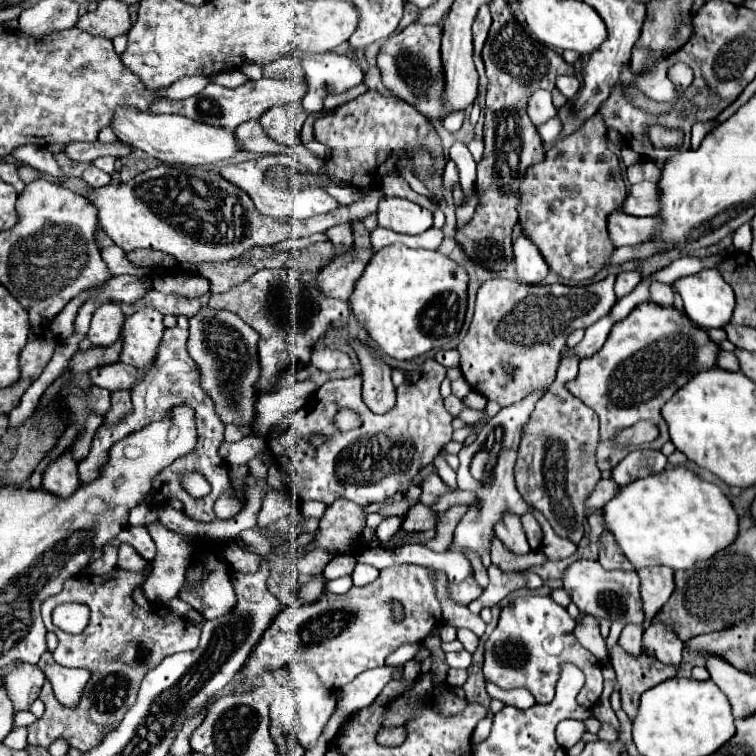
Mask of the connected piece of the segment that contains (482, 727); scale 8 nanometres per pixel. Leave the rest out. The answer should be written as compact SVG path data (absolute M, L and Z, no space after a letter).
M488 717L479 721L472 734L472 740L476 744L484 741L489 736L491 730L491 724L492 724L492 719Z

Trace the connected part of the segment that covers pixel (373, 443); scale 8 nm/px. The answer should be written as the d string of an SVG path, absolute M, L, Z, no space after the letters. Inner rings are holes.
M426 359L418 369L408 371L406 381L396 389L396 405L386 415L374 415L362 401L362 377L352 375L348 379L326 381L314 397L302 407L300 411L290 415L290 427L280 435L282 445L288 449L288 457L300 465L300 481L304 487L298 487L298 495L302 501L322 501L332 505L338 497L350 499L354 503L370 505L370 503L384 503L386 499L394 497L402 485L414 483L416 475L422 467L430 465L434 457L442 451L446 443L452 439L452 415L444 409L440 383L446 377L446 367L442 367L434 359ZM340 407L354 409L362 417L362 425L354 431L342 433L334 427L334 415ZM312 435L322 435L324 443L320 447L310 445Z

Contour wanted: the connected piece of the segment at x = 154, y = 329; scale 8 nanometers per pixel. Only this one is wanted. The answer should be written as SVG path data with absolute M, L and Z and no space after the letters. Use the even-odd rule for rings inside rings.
M150 307L126 317L126 325L122 327L124 349L120 361L136 369L150 369L156 359L164 329L162 313Z

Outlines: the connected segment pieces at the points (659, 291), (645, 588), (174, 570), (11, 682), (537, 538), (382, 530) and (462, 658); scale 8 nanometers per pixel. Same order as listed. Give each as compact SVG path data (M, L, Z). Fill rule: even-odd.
M652 281L650 283L650 299L658 305L672 305L674 303L674 295L670 285L664 285L660 281Z
M642 567L636 573L640 577L646 621L650 621L674 591L674 571L666 567Z
M158 521L146 527L156 543L158 555L152 561L153 570L143 585L143 591L156 603L166 603L178 595L178 589L186 581L186 567L194 553L194 541L160 525Z
M22 663L20 667L12 667L4 677L4 685L14 703L14 711L26 711L38 699L42 683L44 673L36 665Z
M532 513L522 515L522 523L524 523L524 531L526 531L526 537L528 537L530 549L536 551L542 545L542 527Z
M386 517L386 519L378 525L378 539L388 539L390 535L394 535L394 533L402 527L402 519L404 519L404 517Z
M460 651L460 653L446 653L446 663L450 667L470 667L472 663L472 653L468 651Z

